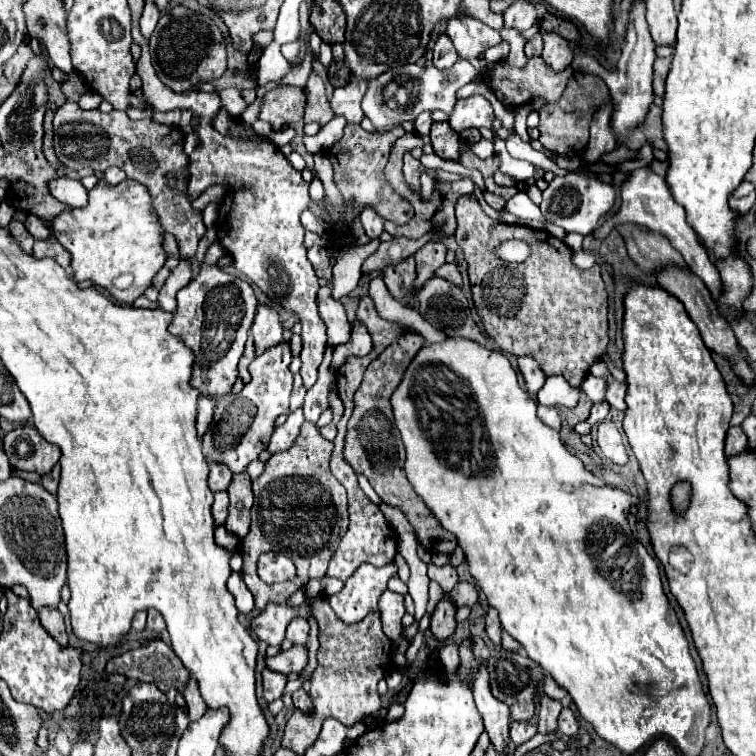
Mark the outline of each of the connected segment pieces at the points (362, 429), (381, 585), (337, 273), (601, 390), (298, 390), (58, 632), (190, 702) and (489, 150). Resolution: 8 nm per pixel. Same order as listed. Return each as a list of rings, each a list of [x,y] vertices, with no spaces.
[[[406,332],[400,336],[394,344],[390,344],[374,362],[370,362],[364,380],[354,394],[354,412],[348,420],[348,430],[346,430],[346,440],[344,440],[344,458],[346,462],[354,468],[356,474],[362,474],[368,478],[376,494],[382,498],[384,504],[400,508],[406,518],[412,522],[416,528],[418,542],[428,550],[428,552],[442,552],[442,554],[452,554],[456,548],[456,538],[442,528],[438,518],[434,518],[434,512],[414,494],[414,488],[410,486],[406,474],[404,474],[404,446],[398,434],[398,428],[394,426],[394,414],[390,406],[390,394],[398,388],[402,382],[402,374],[406,372],[406,366],[412,362],[414,354],[424,346],[424,338],[418,332]]]
[[[394,562],[382,568],[362,564],[360,570],[346,580],[344,590],[326,596],[326,600],[342,622],[360,622],[366,614],[378,612],[378,600],[384,594],[390,576],[396,572],[398,568]]]
[[[372,240],[366,246],[354,244],[340,260],[336,260],[336,264],[334,264],[334,292],[332,292],[334,298],[344,298],[356,288],[356,284],[362,276],[362,272],[360,272],[362,262],[366,260],[366,256],[370,256],[378,248],[378,244],[380,244],[380,240]]]
[[[592,374],[582,382],[582,392],[590,398],[590,402],[602,402],[606,394],[606,380],[594,378]]]
[[[294,374],[294,388],[292,388],[292,402],[290,402],[292,412],[304,404],[304,396],[306,396],[306,388],[302,386],[302,378],[300,374]]]
[[[42,608],[38,612],[40,616],[40,622],[42,626],[46,628],[46,632],[50,636],[54,636],[54,640],[60,644],[60,646],[68,646],[68,636],[66,636],[66,626],[64,626],[64,618],[62,614],[56,610],[56,608]]]
[[[190,676],[190,682],[186,684],[184,700],[186,700],[186,708],[188,708],[190,718],[200,718],[200,716],[206,712],[206,704],[204,704],[204,702],[202,702],[202,698],[200,698],[198,682],[196,682],[196,678],[194,678],[194,676]]]
[[[482,138],[480,142],[472,144],[472,152],[474,152],[478,158],[488,158],[490,154],[494,154],[494,142]]]

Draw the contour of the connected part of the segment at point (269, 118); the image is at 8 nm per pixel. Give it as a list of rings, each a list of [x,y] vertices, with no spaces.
[[[280,84],[268,88],[268,92],[264,94],[258,118],[268,122],[274,132],[280,132],[284,124],[298,122],[304,116],[304,106],[306,94],[302,88]]]

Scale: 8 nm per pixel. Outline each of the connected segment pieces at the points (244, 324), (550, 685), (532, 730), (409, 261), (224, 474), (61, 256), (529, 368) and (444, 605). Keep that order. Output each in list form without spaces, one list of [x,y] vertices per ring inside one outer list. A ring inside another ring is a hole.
[[[204,260],[200,274],[186,288],[182,288],[182,292],[178,292],[178,308],[174,312],[170,332],[182,336],[186,346],[194,350],[196,362],[192,370],[192,386],[202,394],[220,398],[230,392],[238,374],[236,366],[244,352],[256,306],[258,300],[252,286],[244,278],[236,278],[220,270],[210,260]]]
[[[544,676],[542,684],[544,684],[544,692],[546,692],[546,694],[548,694],[550,698],[556,698],[556,700],[562,700],[562,698],[566,696],[566,690],[564,690],[562,686],[558,686],[558,684],[554,682],[554,678],[550,678],[550,676]]]
[[[512,722],[510,726],[510,738],[516,746],[528,742],[536,734],[536,726],[530,722]]]
[[[408,256],[406,260],[398,262],[398,264],[388,264],[384,266],[382,274],[384,274],[384,282],[390,290],[390,294],[394,298],[398,298],[402,304],[406,306],[414,306],[414,278],[416,278],[416,264],[414,264],[414,256]]]
[[[210,464],[210,490],[214,490],[214,492],[218,492],[218,490],[226,490],[228,488],[228,484],[230,484],[230,480],[232,480],[232,474],[230,474],[230,470],[226,470],[226,466],[222,466],[222,464]]]
[[[38,240],[34,244],[34,258],[54,258],[62,268],[70,264],[70,252],[60,246],[60,242]]]
[[[522,356],[522,358],[518,358],[518,368],[520,368],[520,372],[522,372],[524,380],[526,380],[526,388],[528,388],[528,392],[534,396],[534,394],[544,386],[544,382],[546,382],[546,374],[544,374],[542,368],[538,366],[538,362],[536,362],[534,358],[530,358],[530,356]]]
[[[444,592],[444,598],[438,602],[438,606],[430,618],[430,630],[440,640],[446,640],[456,630],[456,606],[448,592]]]

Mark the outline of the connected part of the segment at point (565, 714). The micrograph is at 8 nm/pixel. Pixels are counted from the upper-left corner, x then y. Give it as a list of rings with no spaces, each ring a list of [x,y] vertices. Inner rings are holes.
[[[562,708],[560,716],[558,716],[558,732],[562,732],[564,736],[576,736],[580,730],[580,724],[574,716],[574,712],[570,708]]]

